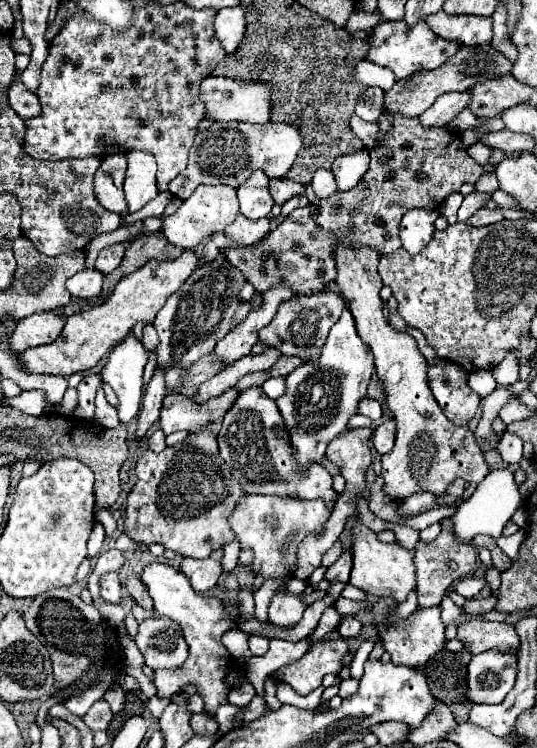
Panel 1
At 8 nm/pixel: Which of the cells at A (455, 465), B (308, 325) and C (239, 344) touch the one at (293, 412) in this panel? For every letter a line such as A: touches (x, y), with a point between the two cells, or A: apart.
A: touches (361, 337)
B: touches (328, 334)
C: apart

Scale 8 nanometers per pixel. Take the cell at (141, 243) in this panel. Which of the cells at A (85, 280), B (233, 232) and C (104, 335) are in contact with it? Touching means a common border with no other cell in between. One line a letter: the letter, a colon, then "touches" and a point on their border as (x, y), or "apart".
A: touches (99, 293)
B: apart
C: touches (132, 273)

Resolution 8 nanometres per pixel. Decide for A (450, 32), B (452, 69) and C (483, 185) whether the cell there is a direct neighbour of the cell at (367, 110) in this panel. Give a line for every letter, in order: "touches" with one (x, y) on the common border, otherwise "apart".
A: apart
B: touches (383, 100)
C: apart

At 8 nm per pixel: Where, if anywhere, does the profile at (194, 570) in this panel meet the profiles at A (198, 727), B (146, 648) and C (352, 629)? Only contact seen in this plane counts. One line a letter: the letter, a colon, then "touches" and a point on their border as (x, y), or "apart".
A: apart
B: apart
C: apart

